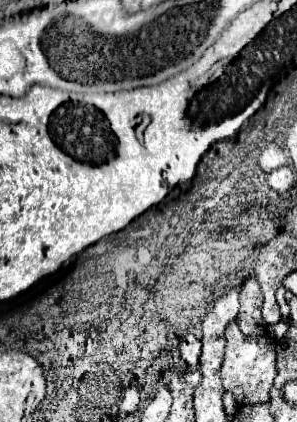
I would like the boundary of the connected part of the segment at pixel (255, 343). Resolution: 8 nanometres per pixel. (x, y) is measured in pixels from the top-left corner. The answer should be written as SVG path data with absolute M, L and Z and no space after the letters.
M231 320L227 324L227 348L220 373L223 388L235 396L237 404L269 402L269 388L273 386L273 380L277 376L276 342L267 336L260 338L245 336L239 330L237 320Z

